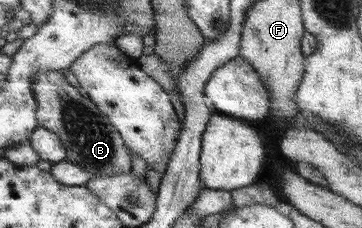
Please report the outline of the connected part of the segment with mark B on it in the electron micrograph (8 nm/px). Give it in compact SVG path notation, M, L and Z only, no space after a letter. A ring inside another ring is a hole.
M67 69L36 73L32 81L32 92L36 98L37 121L39 127L56 133L65 146L65 160L78 164L94 178L121 174L132 171L131 152L126 148L118 131L86 95L82 87L74 87L66 79Z

